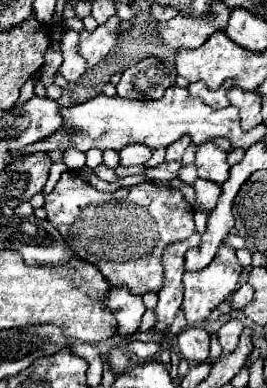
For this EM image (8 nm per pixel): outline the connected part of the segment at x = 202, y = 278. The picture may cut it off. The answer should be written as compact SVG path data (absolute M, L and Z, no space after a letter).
M222 244L216 258L202 268L200 272L186 272L182 276L182 284L184 284L184 302L182 302L182 312L188 320L188 326L196 326L202 320L206 320L210 316L210 312L224 300L230 298L230 294L236 290L238 278L240 278L242 266L236 258L236 250L230 244Z

